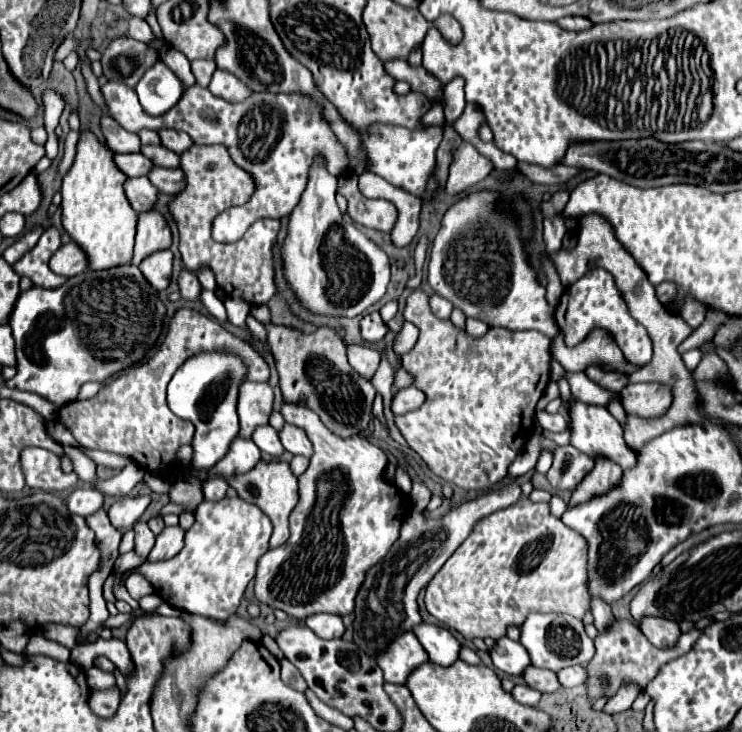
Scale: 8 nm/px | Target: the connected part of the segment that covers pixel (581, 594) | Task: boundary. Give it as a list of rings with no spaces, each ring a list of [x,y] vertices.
[[[521,497],[517,503],[499,509],[475,523],[469,537],[427,583],[423,601],[427,611],[437,621],[459,631],[465,639],[501,639],[505,637],[509,625],[521,627],[529,611],[569,613],[577,619],[583,619],[591,601],[587,589],[587,541],[561,519],[553,517],[549,503],[533,503],[529,497]]]

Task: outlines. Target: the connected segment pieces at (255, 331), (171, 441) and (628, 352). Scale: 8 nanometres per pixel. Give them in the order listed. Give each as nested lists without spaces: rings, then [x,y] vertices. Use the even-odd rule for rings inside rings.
[[[250,313],[247,315],[247,326],[254,338],[262,343],[267,342],[267,334],[264,326],[258,322]]]
[[[181,307],[171,317],[169,331],[165,339],[157,343],[155,354],[150,354],[146,361],[109,377],[95,397],[87,401],[73,401],[61,407],[59,421],[71,429],[71,433],[83,447],[125,455],[145,471],[161,475],[165,475],[167,471],[167,477],[173,477],[173,469],[177,467],[175,455],[181,445],[189,445],[193,441],[195,429],[193,423],[171,413],[165,401],[165,389],[173,373],[189,357],[197,355],[199,351],[213,349],[229,349],[241,355],[249,369],[249,381],[269,381],[269,367],[263,357],[251,349],[251,345],[225,331],[219,321],[209,319],[193,309]]]
[[[599,269],[589,271],[577,283],[567,287],[559,307],[555,311],[555,319],[559,323],[559,329],[563,331],[565,343],[569,347],[575,347],[581,341],[585,341],[585,337],[593,329],[605,329],[613,337],[613,341],[619,345],[619,349],[623,351],[623,357],[627,363],[643,367],[645,363],[651,361],[653,343],[649,341],[645,327],[639,325],[637,321],[633,321],[633,317],[629,317],[629,311],[625,309],[625,301],[613,283],[613,277],[607,271],[599,271]]]

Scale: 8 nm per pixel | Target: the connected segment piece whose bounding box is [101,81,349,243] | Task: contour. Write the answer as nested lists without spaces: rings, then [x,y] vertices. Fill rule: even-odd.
[[[109,81],[101,87],[109,115],[127,131],[137,133],[141,129],[179,129],[189,133],[197,145],[223,145],[235,165],[245,169],[253,183],[255,193],[243,207],[221,213],[212,225],[212,237],[217,242],[237,241],[245,229],[263,217],[281,219],[287,217],[297,205],[305,185],[309,181],[309,169],[317,159],[323,159],[325,169],[339,177],[349,171],[349,153],[339,143],[331,125],[325,121],[321,107],[305,93],[251,93],[241,103],[229,103],[215,97],[209,89],[193,85],[181,97],[181,101],[161,117],[149,117],[137,99],[135,89]]]

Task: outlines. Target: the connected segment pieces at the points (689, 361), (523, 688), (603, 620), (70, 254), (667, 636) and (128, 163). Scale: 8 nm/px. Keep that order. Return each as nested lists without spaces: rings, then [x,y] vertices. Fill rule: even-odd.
[[[691,349],[691,351],[685,351],[685,353],[683,353],[683,363],[685,363],[685,367],[687,367],[689,371],[693,371],[693,369],[699,365],[701,357],[703,357],[701,349]]]
[[[517,685],[511,695],[521,705],[529,705],[529,707],[537,707],[537,703],[541,699],[541,693],[535,691],[535,689],[531,689],[531,687],[527,687],[527,685]]]
[[[595,597],[593,601],[591,601],[591,613],[593,613],[593,617],[595,617],[595,627],[597,629],[605,629],[605,625],[611,621],[611,607],[603,601],[603,599],[599,599],[599,597]]]
[[[67,243],[55,251],[55,255],[49,261],[49,269],[55,275],[69,279],[85,271],[85,257],[81,257],[81,249],[77,249],[77,245]]]
[[[643,617],[639,627],[641,627],[643,635],[649,639],[649,643],[653,643],[659,649],[673,647],[677,637],[681,635],[675,621],[661,619],[661,617]]]
[[[125,153],[125,155],[113,155],[115,165],[127,175],[127,177],[141,177],[149,173],[153,163],[141,155],[141,153]]]

